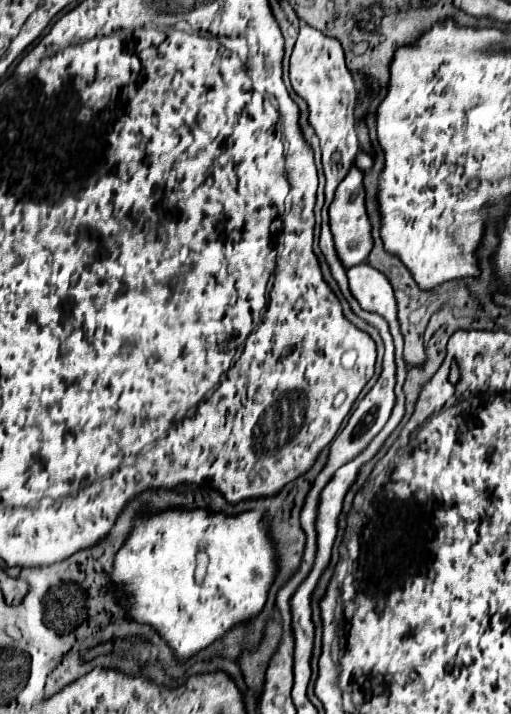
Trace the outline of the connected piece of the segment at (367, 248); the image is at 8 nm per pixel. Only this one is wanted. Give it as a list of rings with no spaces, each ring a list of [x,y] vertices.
[[[355,166],[349,170],[347,178],[339,184],[335,192],[335,200],[329,206],[329,218],[331,218],[331,232],[333,232],[333,242],[337,256],[343,264],[343,268],[353,268],[361,264],[367,254],[371,252],[373,238],[371,238],[371,224],[367,218],[365,210],[365,190],[363,190],[363,172],[359,172]]]

